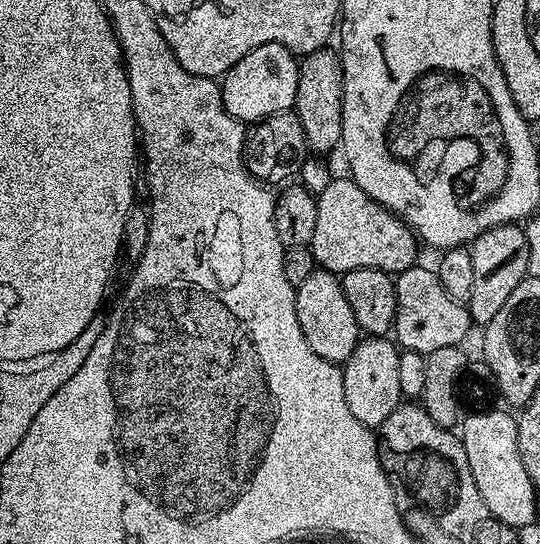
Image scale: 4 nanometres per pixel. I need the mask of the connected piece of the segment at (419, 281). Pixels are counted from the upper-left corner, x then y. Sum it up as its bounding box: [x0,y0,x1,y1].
[393,266,473,353]

